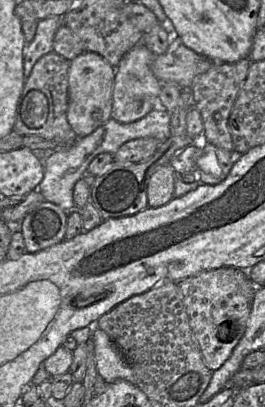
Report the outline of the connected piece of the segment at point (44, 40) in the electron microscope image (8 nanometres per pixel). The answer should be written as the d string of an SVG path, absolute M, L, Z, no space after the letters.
M50 16L38 21L33 40L24 47L25 82L35 63L41 57L53 51L54 35L62 25L64 25L63 16Z

